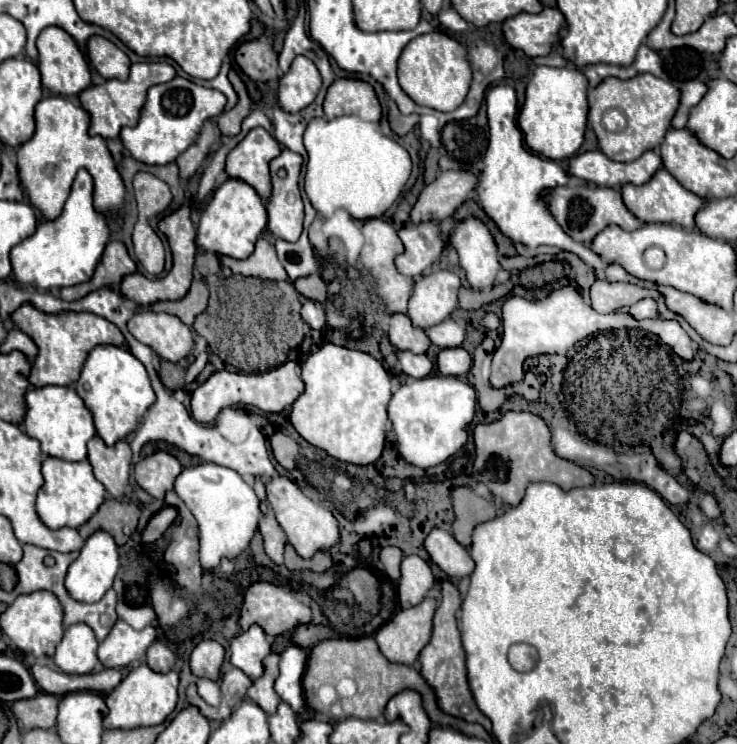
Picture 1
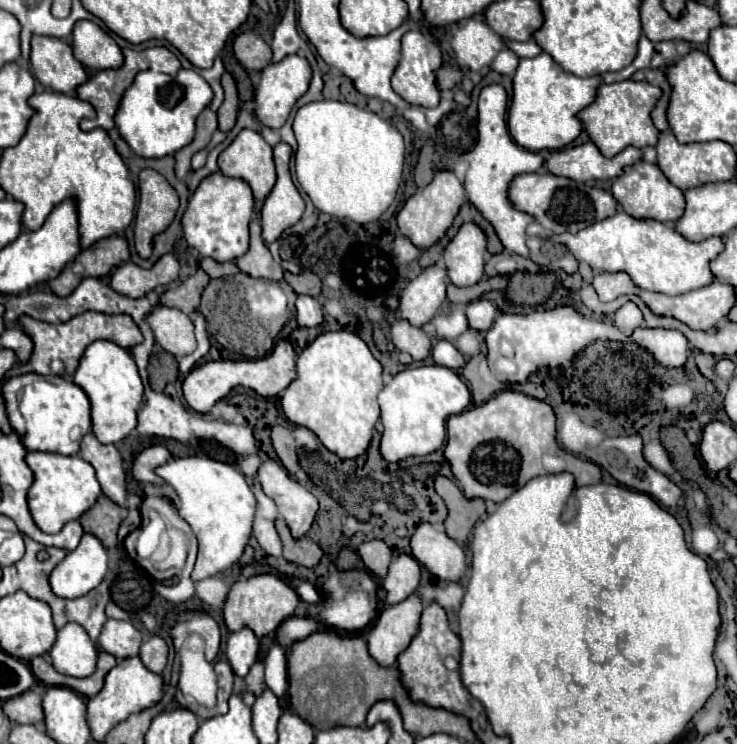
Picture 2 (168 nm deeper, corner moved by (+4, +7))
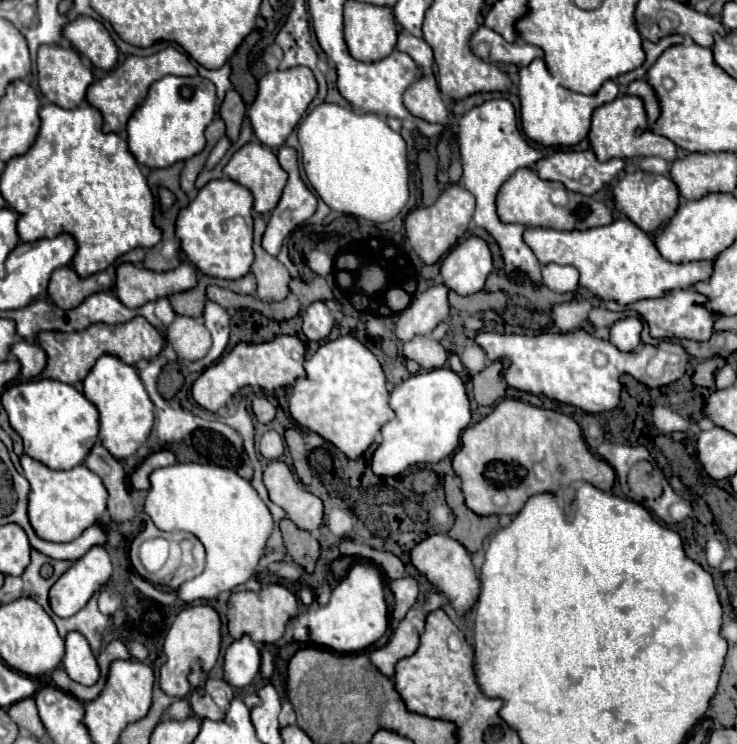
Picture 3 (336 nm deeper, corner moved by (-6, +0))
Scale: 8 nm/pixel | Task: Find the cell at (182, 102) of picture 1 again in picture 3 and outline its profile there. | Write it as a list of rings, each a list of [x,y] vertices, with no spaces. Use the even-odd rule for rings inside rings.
[[[166,75],[154,81],[148,89],[144,101],[136,107],[136,111],[128,119],[128,149],[136,157],[138,163],[146,167],[170,167],[176,161],[186,161],[204,149],[204,129],[216,115],[216,87],[202,77],[174,77]]]

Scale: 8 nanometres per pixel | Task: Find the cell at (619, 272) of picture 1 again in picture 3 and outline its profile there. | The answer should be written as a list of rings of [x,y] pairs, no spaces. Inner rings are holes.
[[[686,289],[680,293],[668,293],[668,297],[660,297],[660,299],[640,299],[634,301],[630,305],[620,305],[616,301],[606,301],[604,305],[612,311],[626,311],[632,309],[636,313],[640,313],[646,323],[650,325],[650,335],[654,339],[696,339],[696,341],[708,341],[712,337],[714,331],[714,313],[706,307],[708,299],[698,293],[696,289]]]

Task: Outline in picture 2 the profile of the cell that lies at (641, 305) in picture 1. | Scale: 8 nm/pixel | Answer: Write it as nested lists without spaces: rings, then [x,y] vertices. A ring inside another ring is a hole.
[[[626,302],[614,316],[614,326],[618,326],[624,334],[630,334],[634,328],[640,328],[642,324],[642,314],[634,302]]]

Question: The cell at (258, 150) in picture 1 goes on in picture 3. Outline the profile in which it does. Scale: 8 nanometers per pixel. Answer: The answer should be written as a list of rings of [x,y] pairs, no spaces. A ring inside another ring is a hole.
[[[250,141],[242,149],[238,149],[232,155],[232,159],[228,161],[228,165],[224,167],[224,175],[228,175],[232,181],[236,181],[252,191],[256,213],[268,213],[278,205],[282,189],[284,189],[286,179],[288,179],[288,175],[284,173],[284,169],[280,167],[280,163],[276,159],[276,153],[258,141]]]

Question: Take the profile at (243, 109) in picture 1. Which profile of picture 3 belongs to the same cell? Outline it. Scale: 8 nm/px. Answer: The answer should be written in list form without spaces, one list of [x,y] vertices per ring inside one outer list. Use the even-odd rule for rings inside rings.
[[[230,89],[220,105],[220,117],[222,121],[226,123],[226,135],[236,141],[238,139],[238,133],[240,133],[240,127],[242,127],[242,121],[244,121],[244,115],[246,115],[246,105],[242,101],[242,97]]]

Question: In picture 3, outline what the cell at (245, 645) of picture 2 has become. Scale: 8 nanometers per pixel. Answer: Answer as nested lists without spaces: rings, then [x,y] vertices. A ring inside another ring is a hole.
[[[242,637],[238,641],[234,641],[224,655],[224,677],[228,677],[228,681],[232,681],[232,687],[246,687],[254,681],[254,677],[260,673],[260,651],[258,647],[252,643],[250,637]]]

